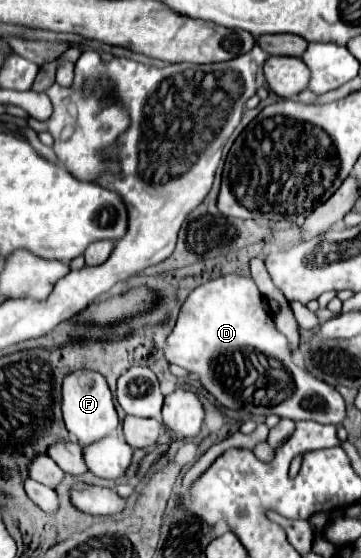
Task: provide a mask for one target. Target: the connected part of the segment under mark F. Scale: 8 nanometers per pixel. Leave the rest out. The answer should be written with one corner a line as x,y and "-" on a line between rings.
75,370
63,380
63,420
67,430
77,438
81,446
93,444
103,436
115,434
119,426
119,418
113,406
113,396
107,386
107,380
93,370

